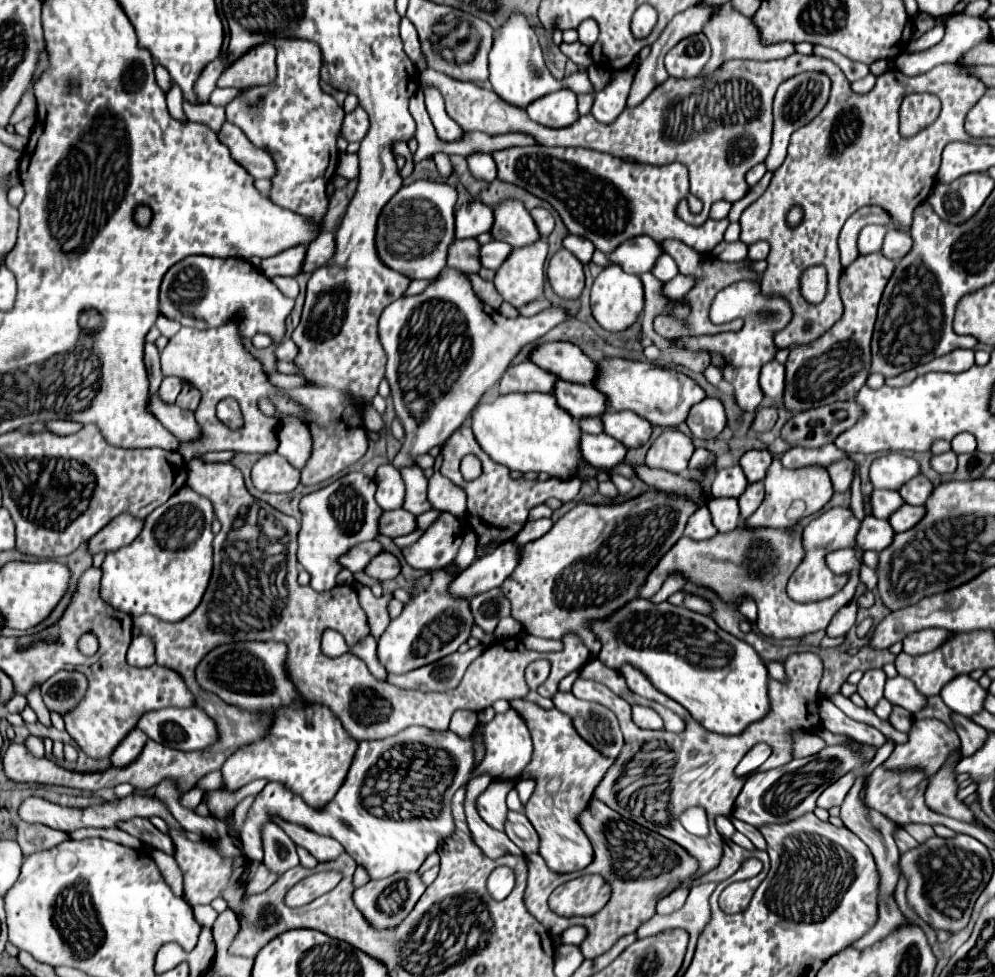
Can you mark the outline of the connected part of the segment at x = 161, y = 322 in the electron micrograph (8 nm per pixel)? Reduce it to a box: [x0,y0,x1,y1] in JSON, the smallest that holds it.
[156,315,180,337]

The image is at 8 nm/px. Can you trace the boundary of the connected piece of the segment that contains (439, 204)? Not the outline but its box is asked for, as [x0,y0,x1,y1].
[376,179,456,279]

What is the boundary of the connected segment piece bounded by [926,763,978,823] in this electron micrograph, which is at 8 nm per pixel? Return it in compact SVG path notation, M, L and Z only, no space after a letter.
M948 763L946 767L942 767L942 771L938 771L926 789L926 805L940 815L958 819L958 821L966 821L966 823L978 823L974 813L956 799L956 791L958 791L958 783L956 783L956 775L954 775L954 767L956 763Z

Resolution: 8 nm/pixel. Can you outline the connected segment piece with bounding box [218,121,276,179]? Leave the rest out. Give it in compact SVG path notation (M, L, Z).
M226 121L222 125L218 133L218 141L230 149L232 159L236 159L236 163L240 163L254 179L270 179L276 173L276 165L272 157L266 151L254 147L246 139L246 135L232 123Z

